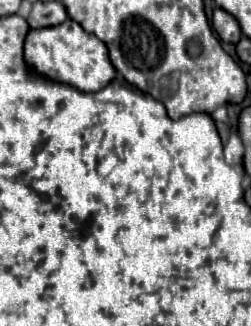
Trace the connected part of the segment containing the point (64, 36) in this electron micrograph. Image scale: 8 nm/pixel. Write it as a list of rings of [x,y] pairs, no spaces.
[[[68,18],[62,24],[52,26],[52,28],[30,30],[26,36],[24,56],[26,56],[26,64],[34,72],[38,72],[50,80],[56,80],[56,82],[70,84],[82,92],[98,92],[116,76],[116,68],[112,66],[112,62],[108,58],[106,44],[102,40],[98,40],[94,34],[86,32],[72,18]]]

